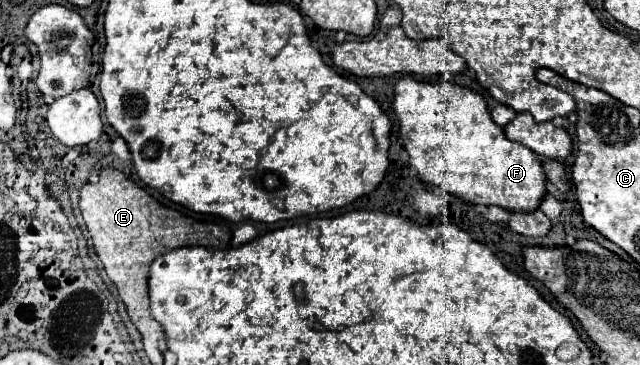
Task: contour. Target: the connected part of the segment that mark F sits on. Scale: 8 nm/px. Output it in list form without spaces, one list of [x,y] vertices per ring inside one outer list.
[[[405,75],[394,85],[392,109],[400,121],[400,137],[408,153],[408,161],[424,183],[438,185],[444,193],[458,195],[476,205],[498,205],[506,211],[538,209],[542,197],[546,195],[546,177],[540,167],[540,157],[528,147],[506,139],[504,129],[492,121],[482,95],[456,83],[426,83]]]

